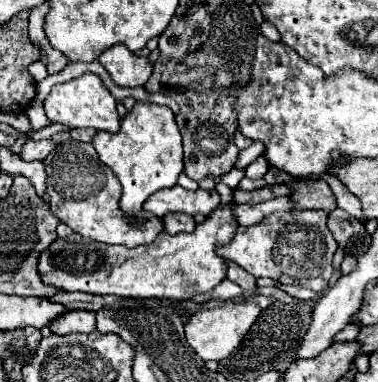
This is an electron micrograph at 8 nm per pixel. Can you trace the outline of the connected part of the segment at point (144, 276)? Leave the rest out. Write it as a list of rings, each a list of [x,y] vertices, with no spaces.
[[[235,201],[229,205],[219,205],[215,211],[207,215],[203,223],[197,225],[193,233],[179,233],[169,235],[167,231],[161,231],[155,239],[155,243],[141,245],[141,247],[123,247],[123,245],[103,245],[91,239],[83,239],[81,235],[73,233],[67,239],[55,239],[49,249],[45,249],[39,257],[39,273],[41,279],[49,285],[55,285],[63,291],[83,291],[83,293],[95,293],[95,295],[119,295],[119,297],[141,297],[141,299],[173,299],[173,301],[185,301],[195,295],[211,293],[223,279],[227,279],[227,259],[217,255],[217,241],[219,245],[225,245],[233,239],[239,223],[233,215]]]

